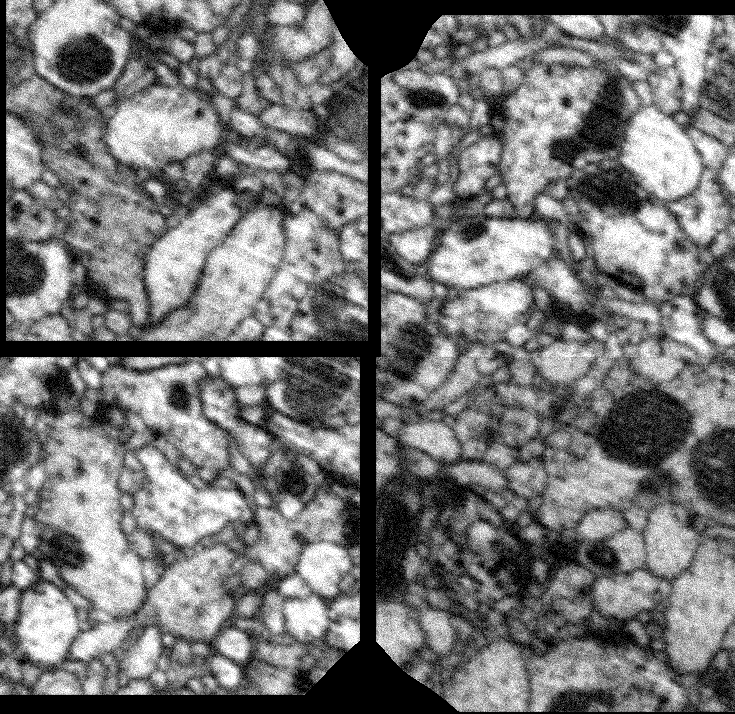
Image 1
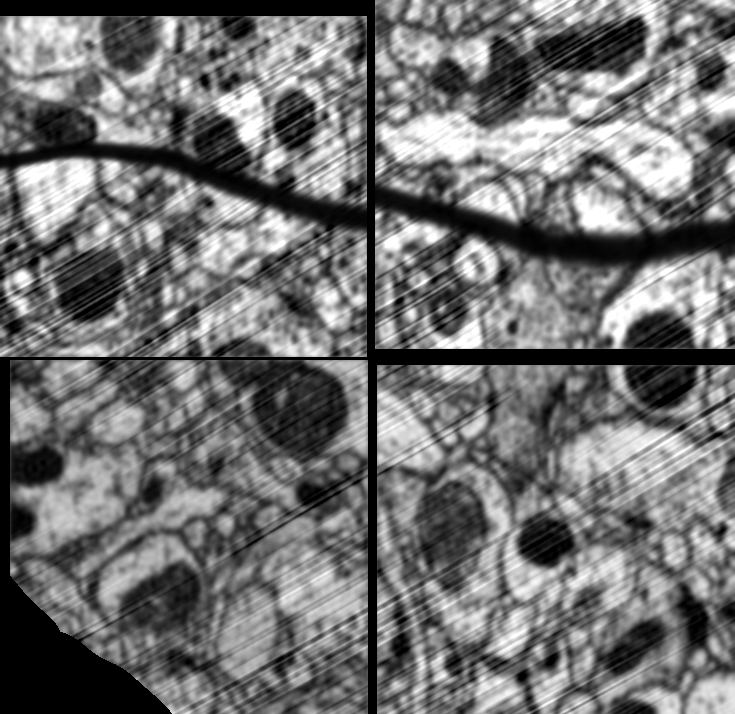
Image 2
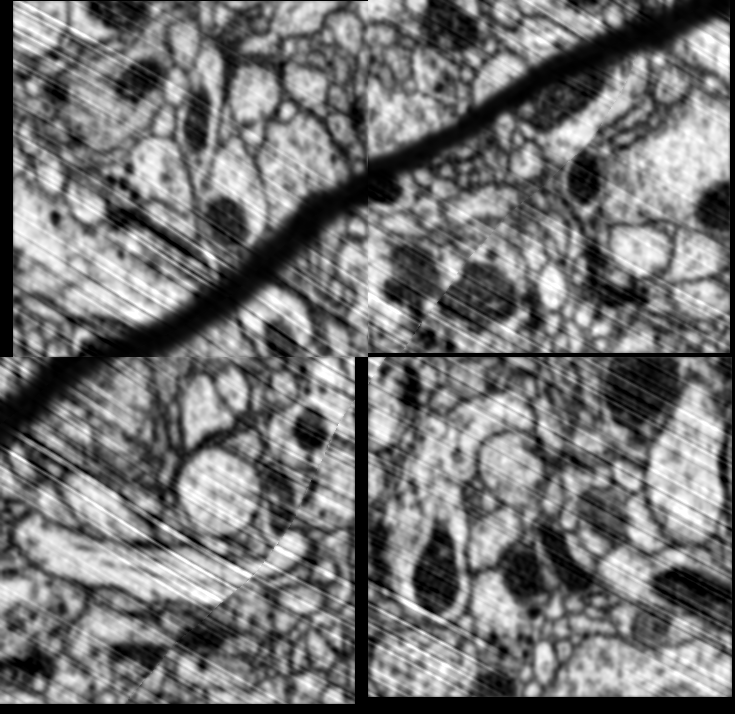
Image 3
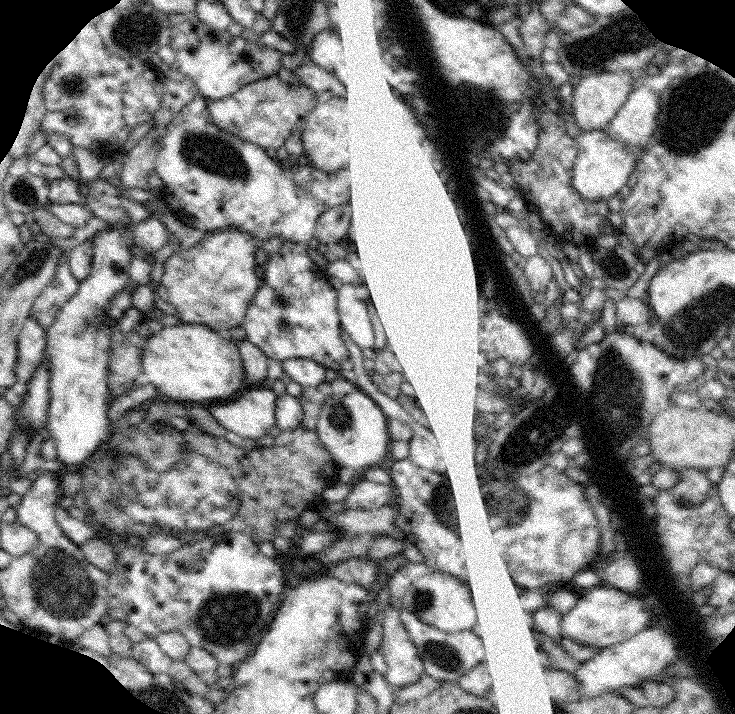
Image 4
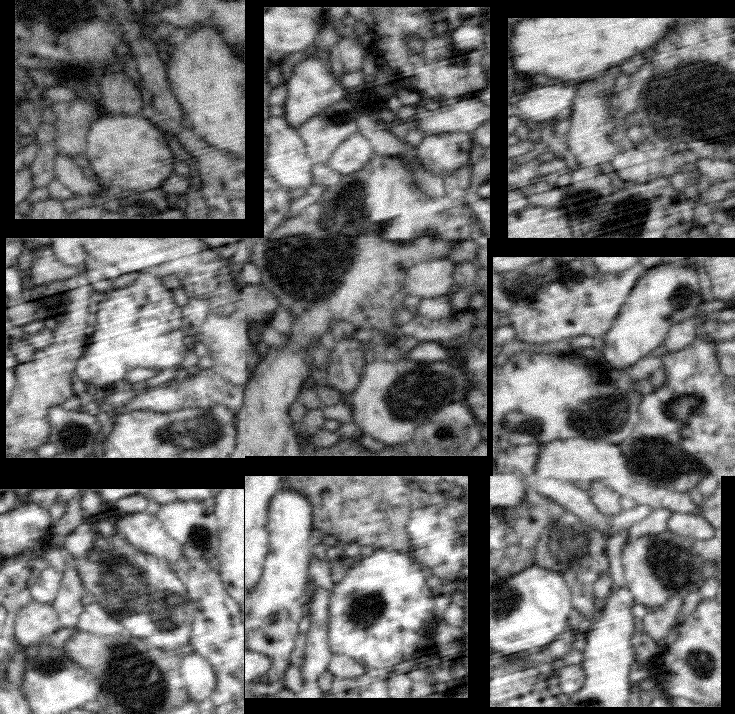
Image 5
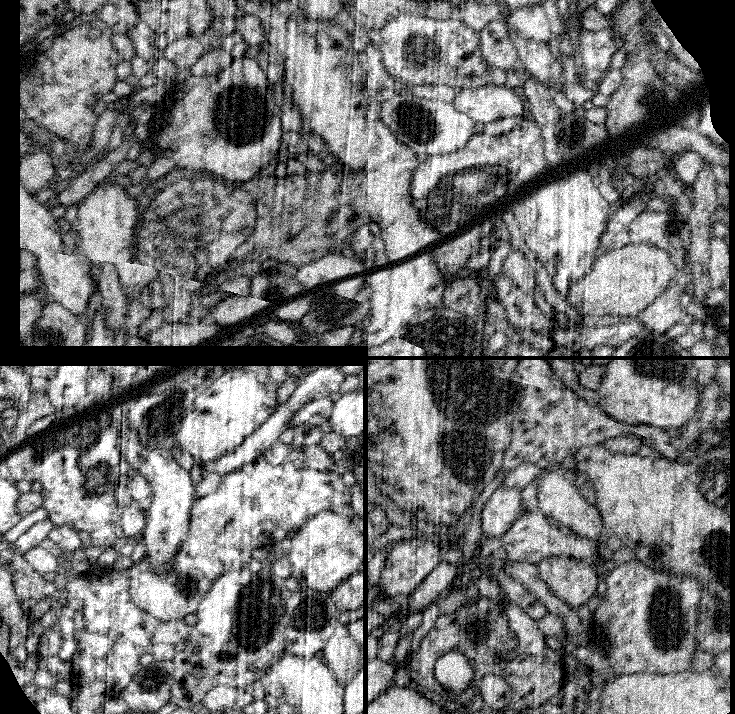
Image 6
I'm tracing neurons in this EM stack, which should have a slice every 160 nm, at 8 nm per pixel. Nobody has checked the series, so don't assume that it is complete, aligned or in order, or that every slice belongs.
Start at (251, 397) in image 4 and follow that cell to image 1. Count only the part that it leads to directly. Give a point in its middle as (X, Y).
(10, 151)

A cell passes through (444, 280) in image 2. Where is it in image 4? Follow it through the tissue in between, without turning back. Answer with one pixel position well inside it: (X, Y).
(353, 427)

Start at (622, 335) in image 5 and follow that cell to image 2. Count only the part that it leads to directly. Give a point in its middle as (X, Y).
(556, 144)

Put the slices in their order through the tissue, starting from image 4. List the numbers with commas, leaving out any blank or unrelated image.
4, 3, 2, 6, 5, 1

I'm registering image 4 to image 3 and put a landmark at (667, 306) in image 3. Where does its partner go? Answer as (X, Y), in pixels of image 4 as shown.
(562, 136)

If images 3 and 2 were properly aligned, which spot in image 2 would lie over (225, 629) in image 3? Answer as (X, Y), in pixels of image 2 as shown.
(505, 55)

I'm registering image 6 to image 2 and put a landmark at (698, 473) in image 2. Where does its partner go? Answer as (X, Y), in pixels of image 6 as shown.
(295, 20)

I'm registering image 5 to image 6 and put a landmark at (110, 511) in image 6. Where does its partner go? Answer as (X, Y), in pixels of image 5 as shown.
(686, 373)

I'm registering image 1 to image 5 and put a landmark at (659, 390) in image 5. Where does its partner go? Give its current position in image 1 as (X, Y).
(556, 174)

